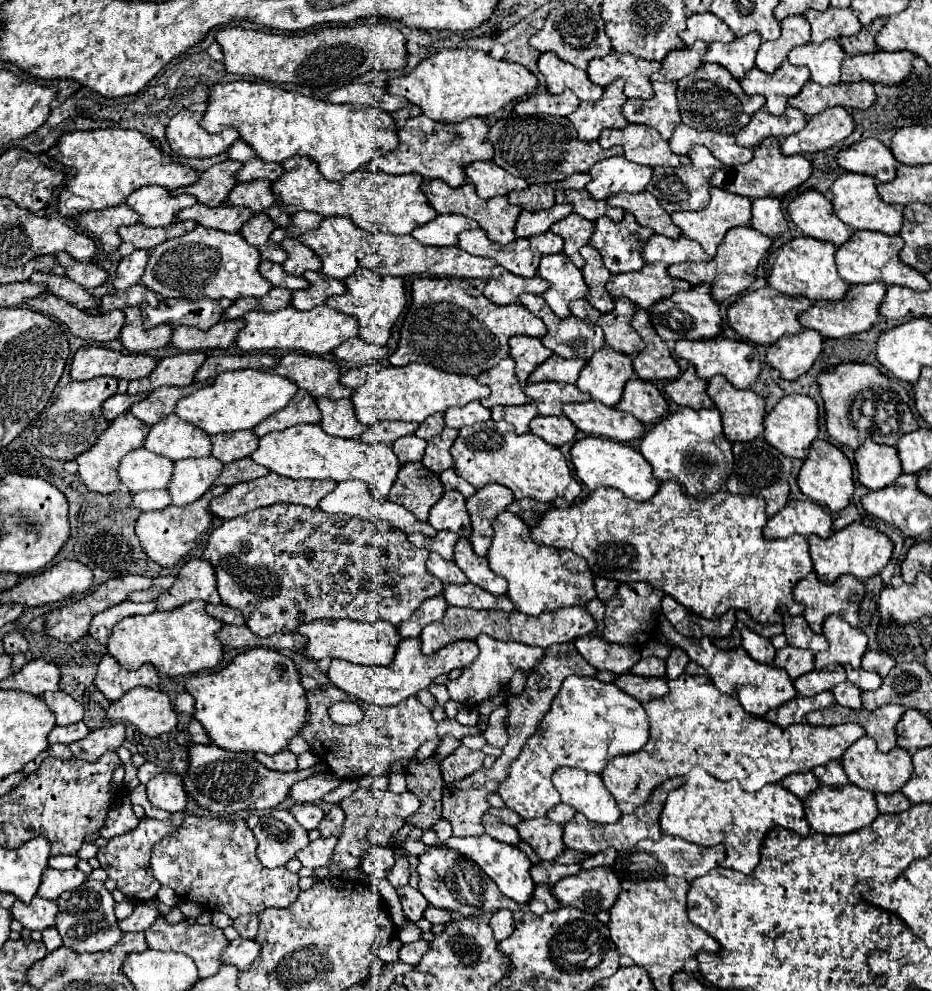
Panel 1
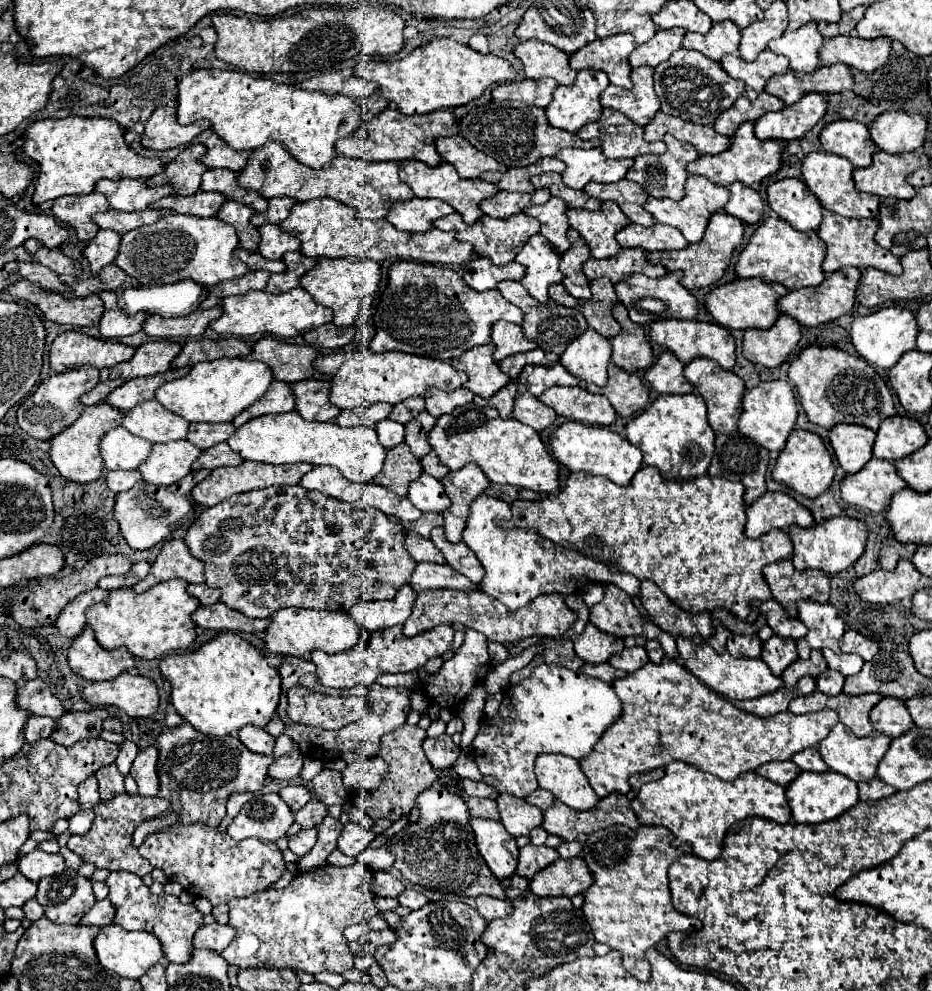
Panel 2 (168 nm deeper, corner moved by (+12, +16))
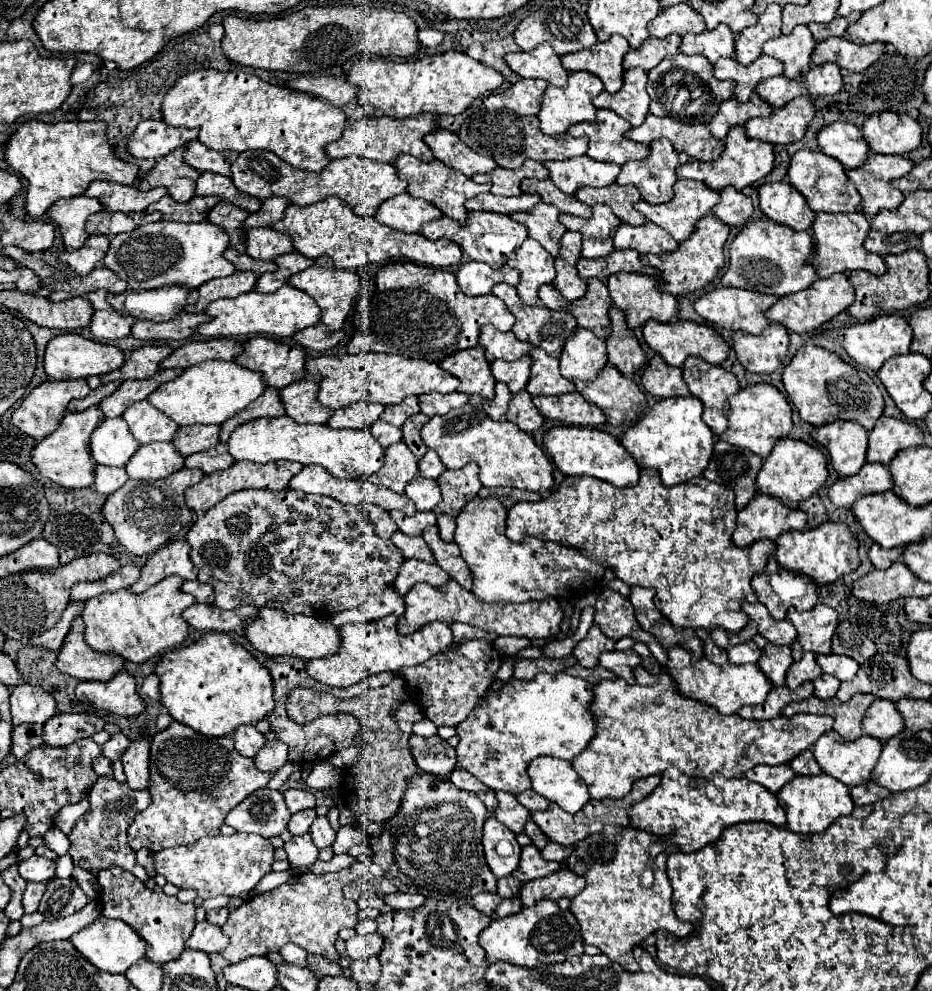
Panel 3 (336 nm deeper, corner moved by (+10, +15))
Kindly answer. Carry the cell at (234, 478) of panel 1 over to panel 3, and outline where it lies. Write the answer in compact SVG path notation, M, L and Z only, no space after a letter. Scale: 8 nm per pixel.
M218 443L216 447L208 451L200 451L196 455L186 457L186 467L188 469L202 469L204 473L214 473L220 469L228 469L234 465L234 457L228 453L226 443Z

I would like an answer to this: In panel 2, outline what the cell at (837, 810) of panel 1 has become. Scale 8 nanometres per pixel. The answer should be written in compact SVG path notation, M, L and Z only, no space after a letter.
M832 770L822 774L800 772L796 780L786 788L786 800L792 810L792 820L796 824L820 824L820 822L834 820L836 816L850 810L858 802L858 786L850 778L836 774Z

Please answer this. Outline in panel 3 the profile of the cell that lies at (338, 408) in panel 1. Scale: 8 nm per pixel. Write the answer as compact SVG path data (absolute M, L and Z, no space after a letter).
M298 381L280 389L286 415L298 423L326 423L334 411L316 401L316 391L318 383L314 381Z

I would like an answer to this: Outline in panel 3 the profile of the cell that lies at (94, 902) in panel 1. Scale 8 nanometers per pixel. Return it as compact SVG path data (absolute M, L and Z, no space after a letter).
M54 877L46 885L38 911L44 913L44 917L48 921L56 921L56 919L62 919L62 917L68 917L68 915L80 911L82 907L86 907L88 901L90 899L72 879Z

